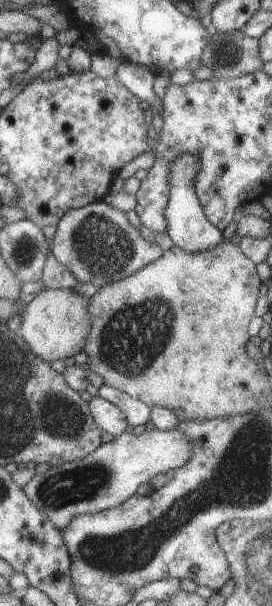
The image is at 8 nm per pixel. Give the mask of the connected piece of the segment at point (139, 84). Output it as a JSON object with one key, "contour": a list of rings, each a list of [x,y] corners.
{"contour":[[[123,61],[116,73],[116,78],[126,84],[138,98],[147,100],[152,115],[161,114],[162,117],[163,99],[157,97],[157,93],[153,91],[153,81],[156,77],[157,73],[150,67],[129,61]]]}

